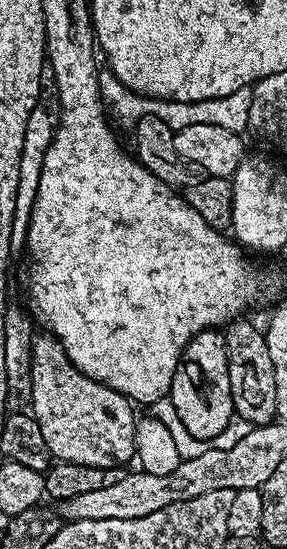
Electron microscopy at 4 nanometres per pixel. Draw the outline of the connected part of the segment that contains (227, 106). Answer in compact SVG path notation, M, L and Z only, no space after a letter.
M102 68L98 71L98 92L102 96L103 103L108 105L109 111L111 108L115 116L127 124L133 124L148 117L168 124L168 128L172 131L189 128L192 124L216 124L216 128L228 128L228 132L236 132L237 134L242 134L250 124L248 120L249 89L232 92L232 96L220 96L212 100L196 100L195 102L148 98L128 89L109 68Z

